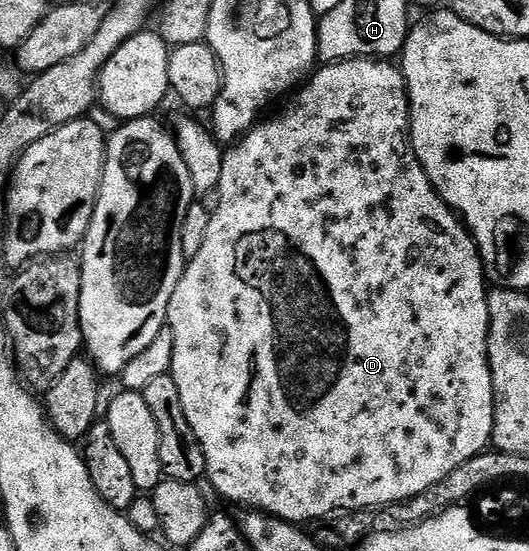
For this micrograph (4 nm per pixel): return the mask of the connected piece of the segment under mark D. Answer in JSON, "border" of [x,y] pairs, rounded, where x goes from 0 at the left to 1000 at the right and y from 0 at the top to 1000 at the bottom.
{"border":[[[647,107],[643,114],[622,114],[605,120],[556,167],[550,189],[537,209],[522,216],[491,220],[450,254],[423,279],[410,356],[414,377],[397,385],[399,399],[374,456],[359,465],[346,486],[346,501],[335,510],[335,525],[327,525],[327,539],[316,563],[314,599],[327,612],[327,655],[319,679],[335,699],[335,713],[342,724],[342,742],[361,782],[361,797],[378,822],[388,829],[388,869],[406,882],[406,891],[422,906],[437,913],[454,913],[459,924],[480,924],[499,935],[514,935],[537,949],[580,953],[590,946],[616,942],[635,927],[692,927],[696,924],[730,924],[741,913],[764,913],[769,906],[788,902],[788,895],[803,895],[803,887],[819,887],[826,873],[849,866],[864,844],[879,844],[896,826],[909,826],[922,817],[932,786],[936,762],[936,715],[932,713],[932,684],[921,661],[921,604],[924,601],[924,572],[921,561],[922,515],[913,497],[913,472],[898,450],[898,436],[888,419],[871,403],[866,390],[847,376],[841,363],[822,348],[803,307],[792,296],[784,272],[777,267],[777,185],[769,180],[769,149],[760,127],[745,122],[745,113],[722,107]]]}

